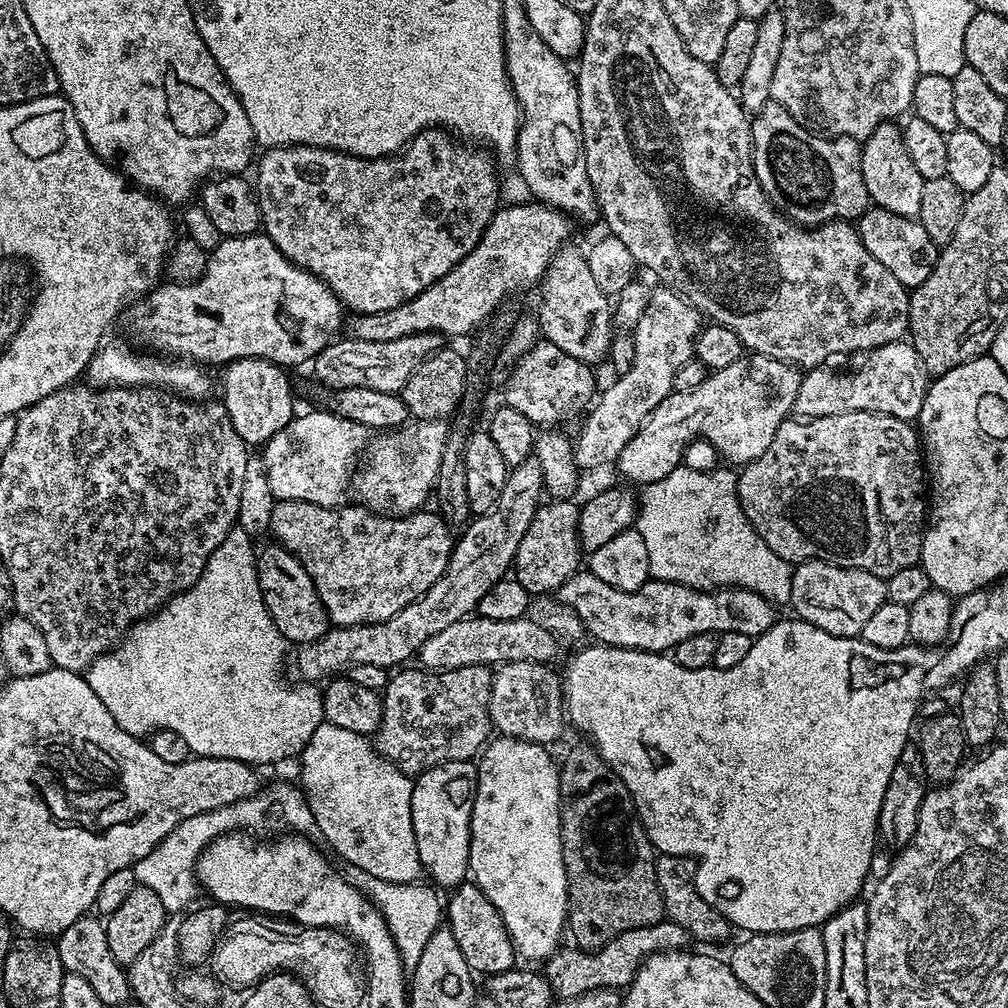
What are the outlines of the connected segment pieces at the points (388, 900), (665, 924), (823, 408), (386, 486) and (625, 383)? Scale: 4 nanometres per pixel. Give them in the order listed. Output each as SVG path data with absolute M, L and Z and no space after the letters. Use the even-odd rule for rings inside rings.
M349 867L346 878L359 888L374 907L384 915L386 926L392 935L392 941L404 963L405 969L411 970L418 958L422 958L422 950L426 950L426 942L430 942L430 934L442 924L442 896L431 883L395 884L382 878L374 878L374 874L366 874L362 870ZM440 896L441 900L440 900Z
M665 918L650 926L626 930L618 934L618 938L606 942L606 946L595 950L585 950L575 946L561 947L554 955L548 957L543 965L542 975L548 980L553 993L561 1000L569 1000L599 988L624 990L632 983L636 971L645 960L659 952L678 952L687 949L689 944L688 932L682 930L682 926Z
M895 340L864 352L862 359L864 361L849 372L831 372L828 366L807 369L800 378L795 415L811 418L843 412L881 412L899 420L915 421L928 393L930 377L914 346Z
M421 420L409 423L407 426L389 430L377 435L369 443L362 456L362 463L355 469L351 487L356 488L356 496L363 507L371 512L390 516L408 516L411 512L419 512L429 503L433 495L436 479L442 466L442 450L446 446L449 425L443 420Z
M656 286L651 289L648 297L646 310L642 310L642 318L638 318L636 327L631 333L634 344L634 362L626 374L616 376L613 384L599 393L598 399L591 405L592 413L584 420L584 425L580 428L580 433L574 436L574 453L576 456L576 466L581 470L587 468L600 468L603 464L619 461L620 452L630 442L630 438L644 425L644 419L672 393L675 386L675 375L680 368L693 359L696 351L696 336L702 327L702 317L694 305L688 303L678 292L673 292L671 288Z

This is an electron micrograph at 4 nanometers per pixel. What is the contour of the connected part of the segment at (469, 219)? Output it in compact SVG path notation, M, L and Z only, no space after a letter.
M433 126L425 128L399 152L391 156L379 156L373 160L367 160L361 156L352 156L349 152L337 152L334 148L315 148L309 144L285 144L283 148L269 148L263 154L264 157L255 165L256 180L254 179L254 191L256 200L260 204L260 219L262 221L263 235L269 236L299 268L314 273L326 286L330 286L332 293L339 298L341 304L349 313L365 316L366 314L378 314L382 310L394 310L394 306L402 306L402 302L410 302L422 290L426 290L438 278L450 274L470 250L482 238L486 226L492 221L492 215L501 207L500 180L496 177L496 168L492 165L491 155L483 156L475 152L475 147L461 142L451 131L441 130Z

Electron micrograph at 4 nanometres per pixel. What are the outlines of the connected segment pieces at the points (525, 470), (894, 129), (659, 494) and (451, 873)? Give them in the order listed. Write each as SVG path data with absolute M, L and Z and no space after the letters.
M529 458L516 468L511 469L506 478L506 486L502 486L502 494L498 498L496 505L484 516L476 516L469 519L466 527L461 531L465 532L461 536L459 533L458 539L452 545L452 553L442 578L438 578L438 582L434 582L434 586L430 586L430 590L426 590L426 594L422 594L414 602L410 602L410 606L398 610L398 614L394 614L389 620L383 620L377 624L332 626L329 627L328 633L324 636L308 638L303 642L297 643L300 645L297 648L295 645L294 651L290 656L291 671L293 668L300 675L297 677L301 681L321 682L320 680L325 679L324 681L327 681L343 670L353 668L358 664L362 666L382 666L392 670L408 662L403 662L403 660L408 660L411 656L413 659L419 653L421 646L426 642L426 638L434 638L434 634L438 634L441 630L446 630L446 626L454 626L454 622L467 620L469 616L479 609L484 595L499 580L503 580L509 575L518 554L518 546L522 542L526 530L530 530L536 509L542 503L543 492L544 475L540 472L539 462L534 458Z
M899 123L878 125L874 134L870 134L867 140L863 141L860 161L868 199L875 207L890 210L890 214L902 214L913 218L918 216L925 180L922 174L918 174L914 162L910 162L910 154L906 154L904 133Z
M717 466L711 472L675 468L666 478L645 484L638 492L638 511L635 528L646 541L650 553L650 577L691 588L745 588L760 594L777 606L787 605L792 598L792 569L788 561L778 558L754 530L742 510L736 493L737 473L728 466Z
M472 760L436 764L415 777L410 798L414 842L418 842L423 875L437 889L455 890L469 879L468 837L475 797L476 764Z

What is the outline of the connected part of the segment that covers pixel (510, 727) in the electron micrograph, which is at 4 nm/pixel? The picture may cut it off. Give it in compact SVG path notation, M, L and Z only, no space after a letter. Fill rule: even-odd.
M510 662L499 665L492 674L490 690L490 706L488 707L492 727L500 736L509 736L515 740L530 740L534 744L552 746L552 743L566 729L566 709L564 706L564 690L559 675L552 673L547 664L534 662Z

